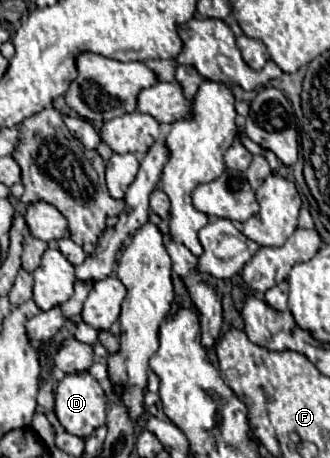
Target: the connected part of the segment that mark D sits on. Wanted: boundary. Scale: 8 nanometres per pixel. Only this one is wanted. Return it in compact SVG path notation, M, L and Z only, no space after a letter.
M88 372L80 374L68 374L64 380L58 382L56 386L56 418L64 426L66 432L80 436L80 438L90 438L92 432L106 422L106 394L98 380L94 380Z

